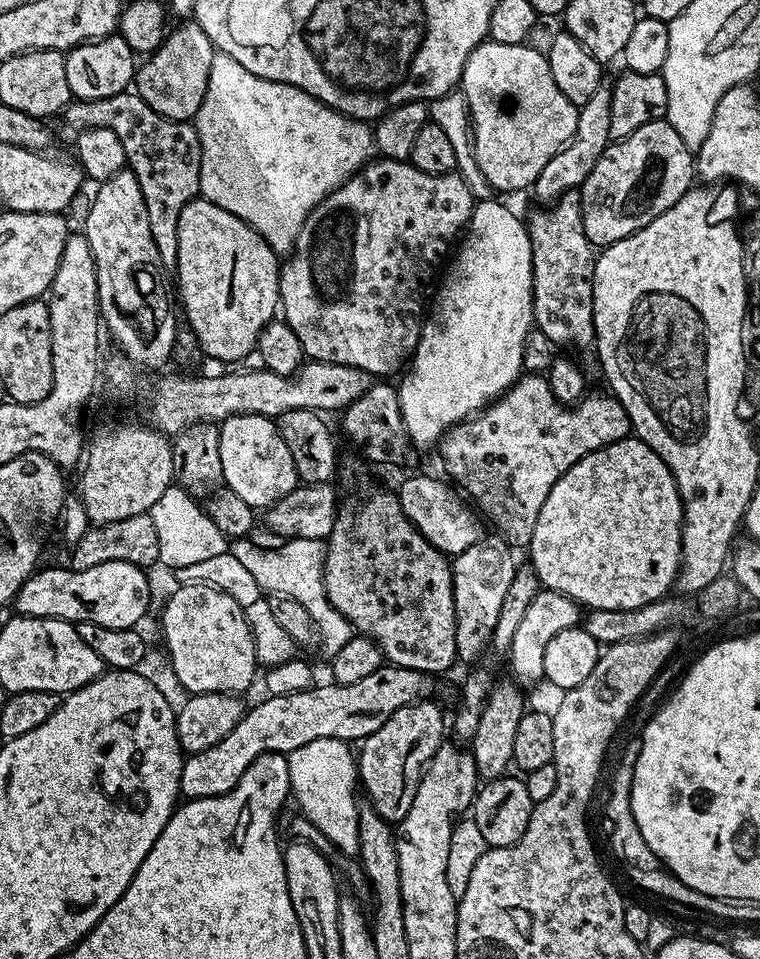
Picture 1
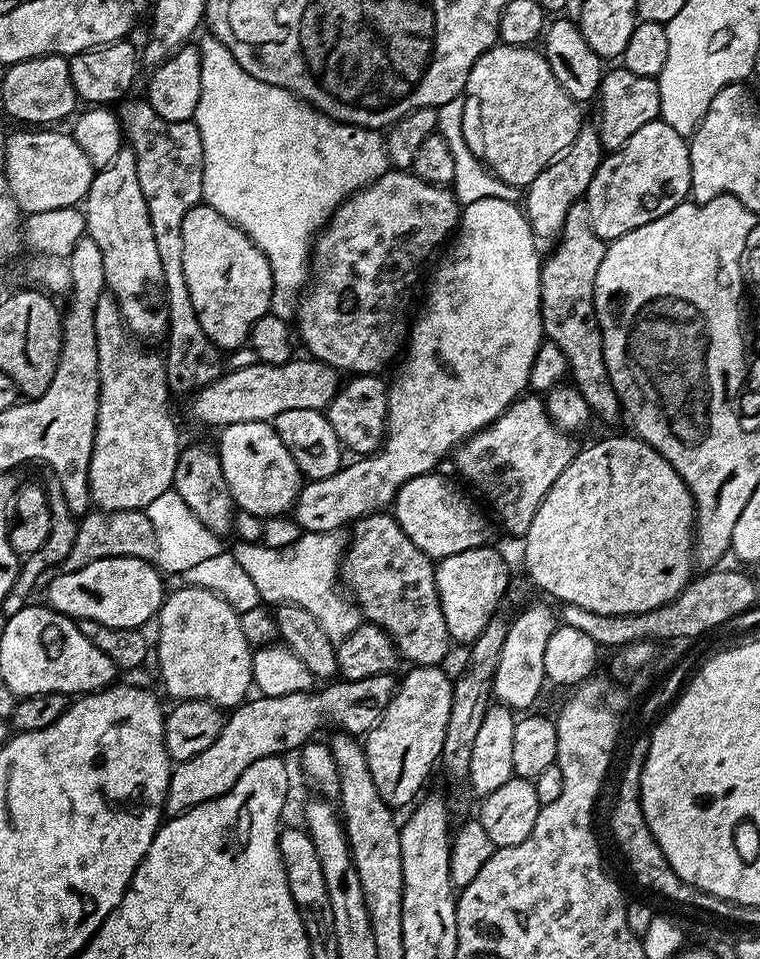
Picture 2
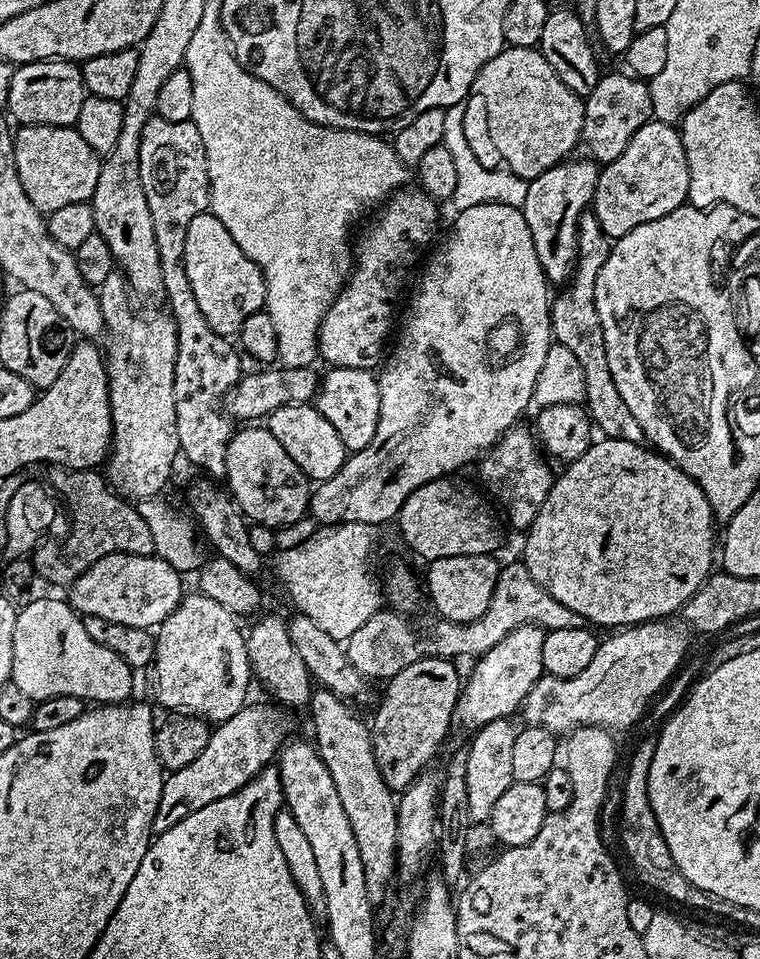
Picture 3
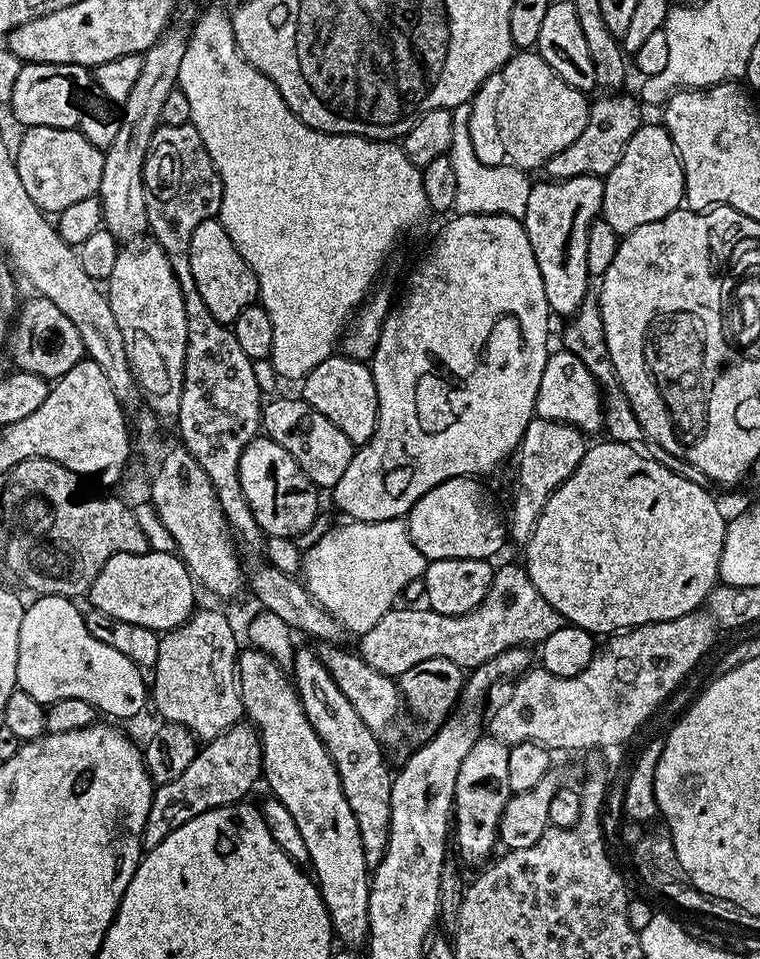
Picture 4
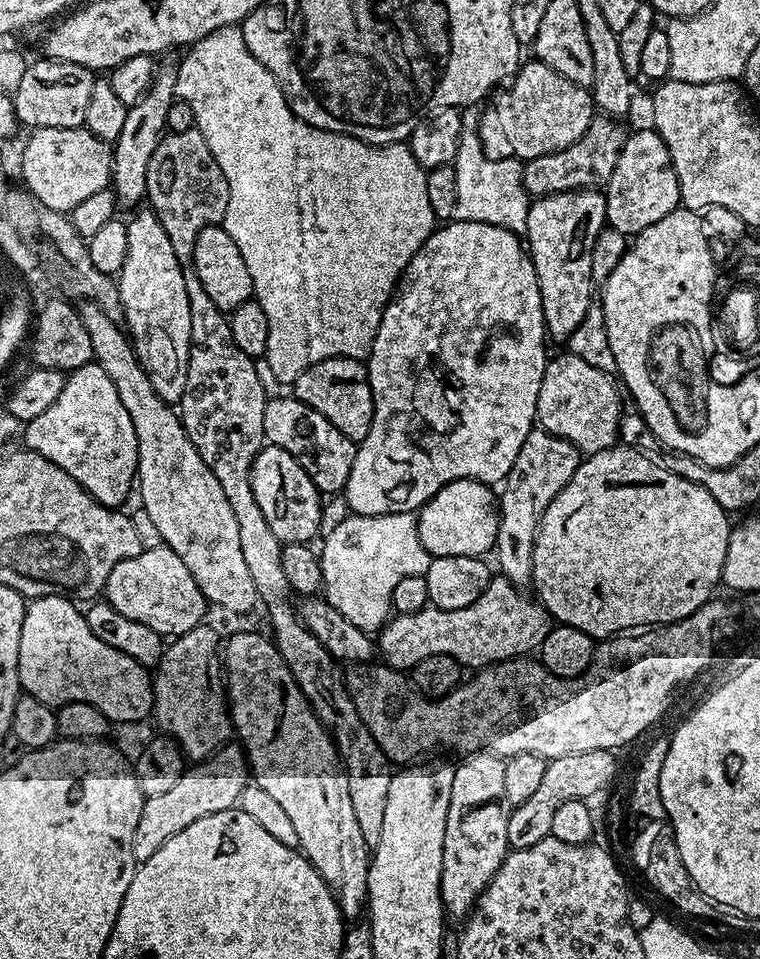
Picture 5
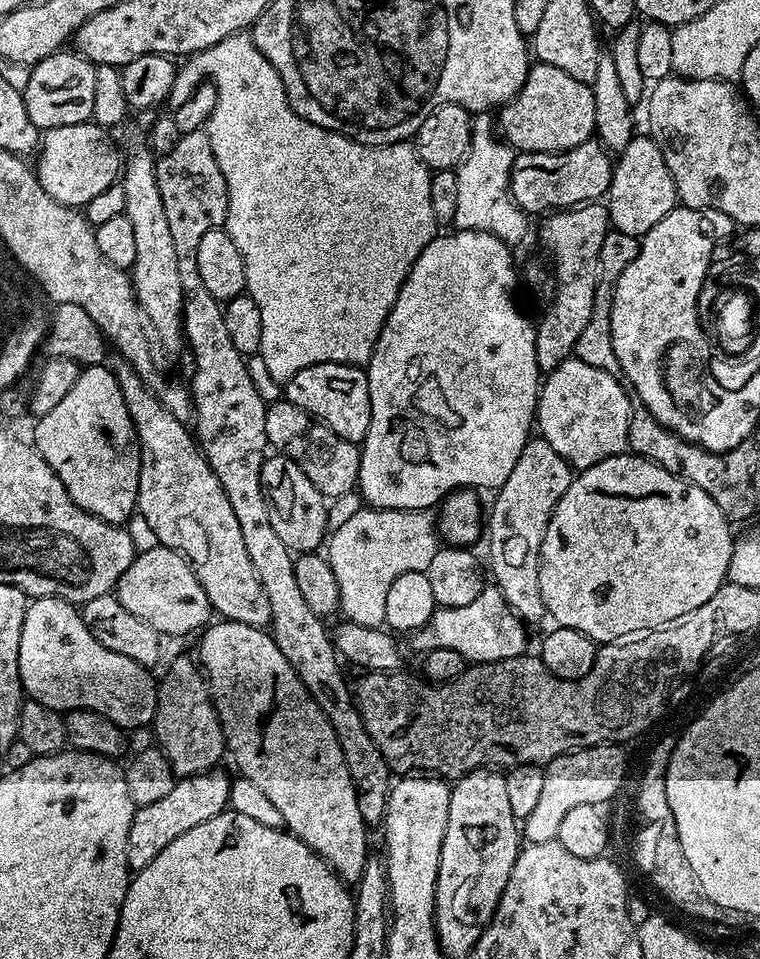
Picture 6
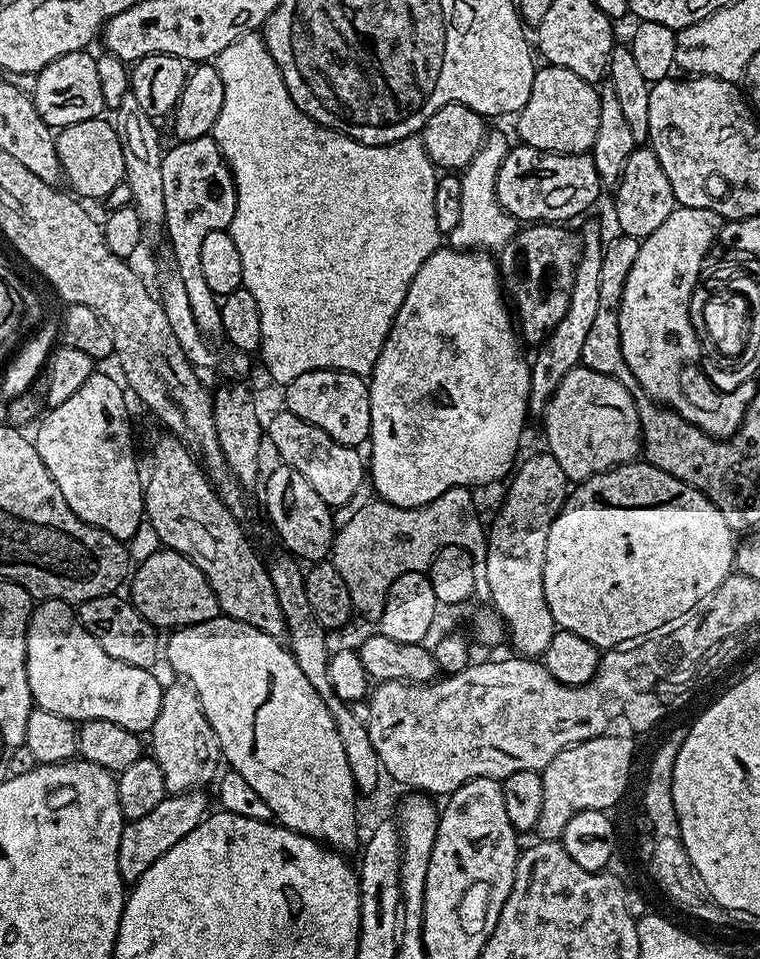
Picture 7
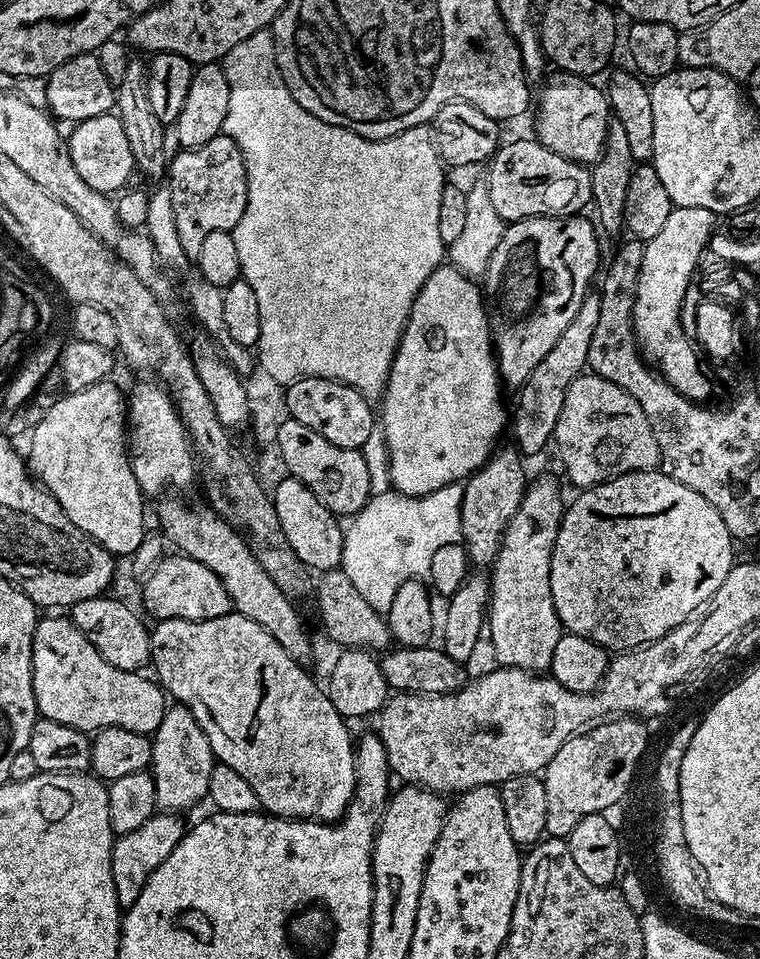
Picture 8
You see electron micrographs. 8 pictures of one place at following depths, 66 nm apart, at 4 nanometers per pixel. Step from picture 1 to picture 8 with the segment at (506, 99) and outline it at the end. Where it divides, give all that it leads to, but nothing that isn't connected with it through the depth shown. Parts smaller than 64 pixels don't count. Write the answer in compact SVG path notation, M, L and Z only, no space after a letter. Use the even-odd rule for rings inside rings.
M560 72L540 96L534 136L542 146L554 150L554 154L562 154L562 158L575 164L591 166L604 151L609 119L608 97L603 87L595 88L585 77L573 76L571 72Z

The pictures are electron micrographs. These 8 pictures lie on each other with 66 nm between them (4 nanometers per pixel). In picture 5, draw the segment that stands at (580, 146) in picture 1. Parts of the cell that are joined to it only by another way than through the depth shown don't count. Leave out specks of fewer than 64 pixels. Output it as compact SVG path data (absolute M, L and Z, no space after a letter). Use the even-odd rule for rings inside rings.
M579 188L573 192L541 196L533 199L528 205L526 251L532 258L532 265L538 278L538 290L542 294L544 331L549 341L568 341L570 334L574 334L574 330L582 326L582 318L586 318L586 310L590 310L590 306L594 303L594 296L592 296L594 242L598 242L598 234L605 226L606 198L603 191L595 188Z

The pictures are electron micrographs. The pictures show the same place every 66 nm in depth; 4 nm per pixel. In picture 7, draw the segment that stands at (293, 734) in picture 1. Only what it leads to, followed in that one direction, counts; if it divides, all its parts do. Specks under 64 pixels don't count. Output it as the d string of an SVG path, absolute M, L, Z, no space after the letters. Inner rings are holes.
M200 790L169 794L164 797L162 802L158 802L158 806L154 806L154 810L150 810L150 814L125 823L122 842L118 846L118 870L125 885L131 886L135 884L138 878L142 878L142 874L146 874L146 870L150 870L150 866L154 862L158 862L158 858L162 858L162 854L166 854L166 850L170 850L170 846L182 842L182 838L186 838L186 834L190 834L190 830L198 827L200 821L206 815L206 809L204 809L204 794Z

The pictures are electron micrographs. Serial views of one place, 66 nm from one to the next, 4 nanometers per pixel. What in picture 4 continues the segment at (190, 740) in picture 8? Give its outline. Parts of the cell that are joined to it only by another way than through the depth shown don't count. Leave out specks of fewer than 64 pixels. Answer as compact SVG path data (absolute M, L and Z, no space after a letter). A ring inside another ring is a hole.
M193 611L192 616L182 626L170 629L169 632L163 633L158 646L158 662L154 669L156 675L156 685L153 683L150 688L150 700L158 711L164 715L163 719L169 724L181 724L186 726L192 732L192 735L201 741L207 742L215 738L218 734L222 734L226 729L232 728L235 724L241 723L244 716L244 707L242 706L242 698L240 697L240 678L236 670L236 662L238 659L238 647L236 648L236 632L232 629L232 624L220 612L200 612Z

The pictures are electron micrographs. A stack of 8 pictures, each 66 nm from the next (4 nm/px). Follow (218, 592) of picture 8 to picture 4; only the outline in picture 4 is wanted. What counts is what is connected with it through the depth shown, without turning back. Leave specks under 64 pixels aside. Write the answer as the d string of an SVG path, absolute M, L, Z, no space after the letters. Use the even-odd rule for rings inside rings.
M149 550L143 554L114 554L102 566L86 600L95 611L110 614L110 618L122 618L122 622L134 622L134 626L146 626L163 634L190 619L197 607L196 592L192 574L179 555Z

